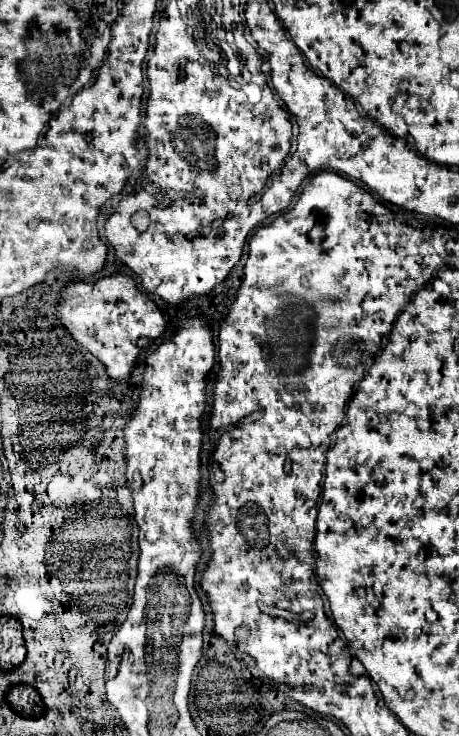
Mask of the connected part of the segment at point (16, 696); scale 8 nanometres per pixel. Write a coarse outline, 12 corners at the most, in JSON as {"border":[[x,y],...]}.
{"border":[[26,684],[12,686],[8,704],[28,718],[44,708],[40,694]]}

